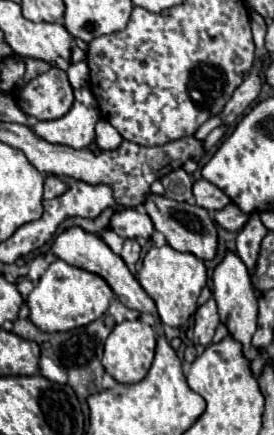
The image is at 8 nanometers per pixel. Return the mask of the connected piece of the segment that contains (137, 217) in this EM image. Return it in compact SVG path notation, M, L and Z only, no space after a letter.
M121 208L109 220L109 228L121 238L145 238L149 240L153 234L153 222L145 212L137 212L135 208Z

